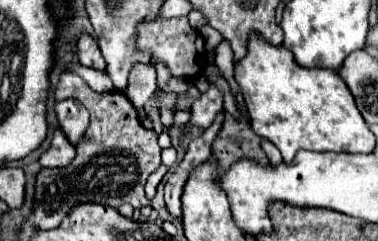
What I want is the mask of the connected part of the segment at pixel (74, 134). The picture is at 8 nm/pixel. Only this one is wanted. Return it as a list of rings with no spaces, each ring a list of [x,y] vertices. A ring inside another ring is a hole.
[[[65,99],[55,105],[59,125],[67,139],[75,145],[89,125],[89,111],[77,99]]]

